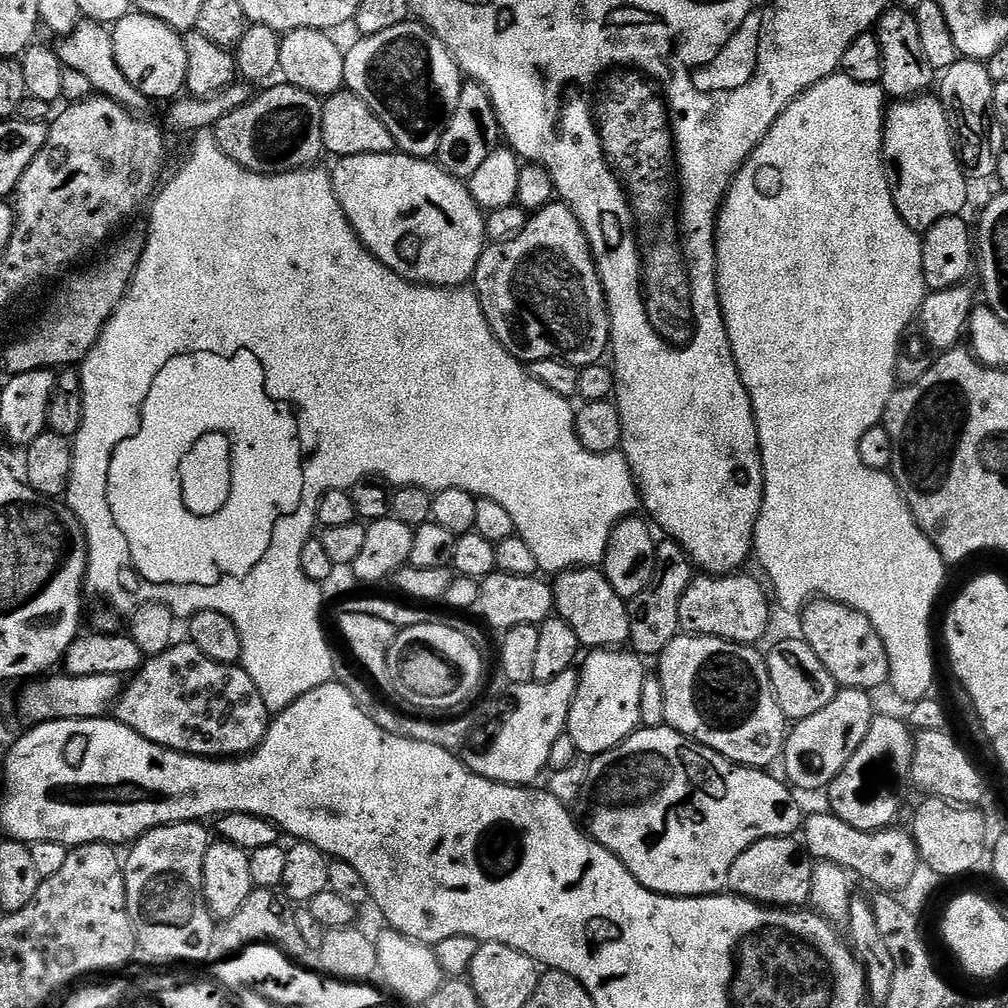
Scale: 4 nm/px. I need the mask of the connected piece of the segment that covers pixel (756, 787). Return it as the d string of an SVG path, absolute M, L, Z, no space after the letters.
M641 726L631 736L627 736L617 748L595 757L588 764L586 785L588 813L585 814L583 823L586 825L588 835L603 848L613 852L626 866L626 870L630 870L630 874L634 874L634 878L638 878L638 882L642 882L642 886L646 886L652 892L663 896L714 896L723 893L728 888L730 866L734 866L734 862L738 862L741 854L750 846L754 846L754 842L775 836L795 837L801 831L802 816L800 820L800 804L796 801L797 793L779 775L776 777L771 776L772 774L771 771L759 768L742 768L722 754L702 746L697 740L691 740L689 736L684 736L670 727L645 728Z

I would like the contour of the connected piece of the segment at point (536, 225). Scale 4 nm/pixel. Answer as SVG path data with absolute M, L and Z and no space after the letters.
M553 202L540 208L537 212L531 213L522 226L522 230L513 240L502 240L492 242L485 247L484 252L478 258L478 266L474 277L474 291L480 300L482 310L486 314L486 322L490 330L498 338L498 342L505 350L516 357L521 362L531 362L534 360L565 360L573 368L579 370L588 364L598 364L605 359L610 348L610 337L612 327L608 321L608 304L604 301L604 288L600 285L600 275L596 272L596 259L592 256L592 248L588 244L586 234L578 222L578 218L563 202Z

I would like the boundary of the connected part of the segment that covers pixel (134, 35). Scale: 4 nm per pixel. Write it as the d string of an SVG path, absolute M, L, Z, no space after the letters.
M132 10L116 24L111 25L112 46L118 70L149 101L171 102L186 88L186 46L181 33L158 18Z

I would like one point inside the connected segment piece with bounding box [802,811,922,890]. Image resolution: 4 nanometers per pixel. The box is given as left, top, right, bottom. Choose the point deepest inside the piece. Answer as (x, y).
(888, 858)

